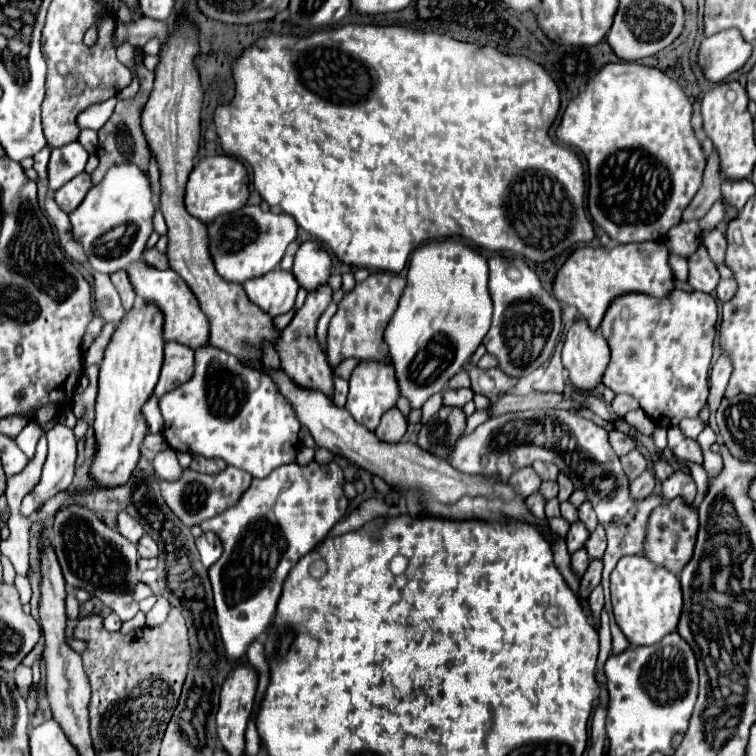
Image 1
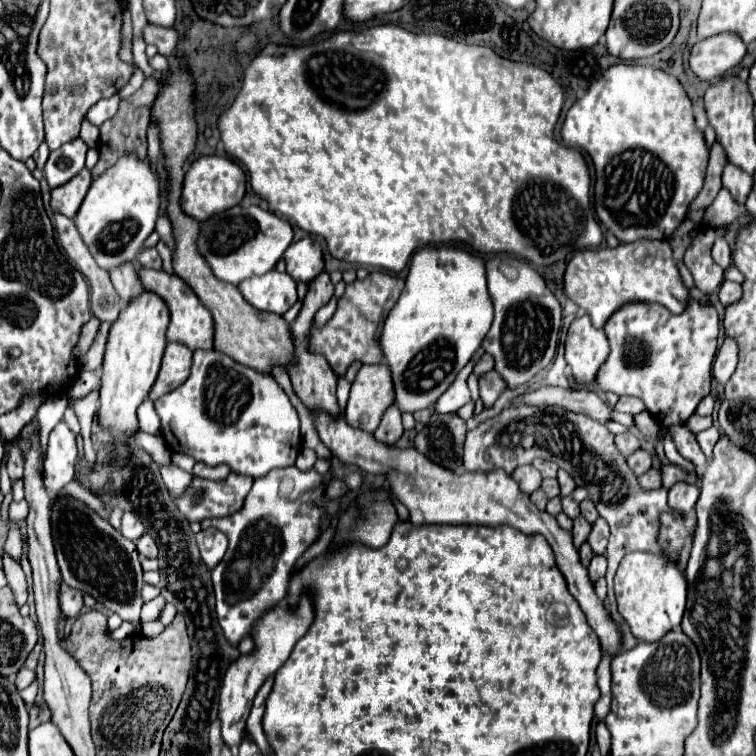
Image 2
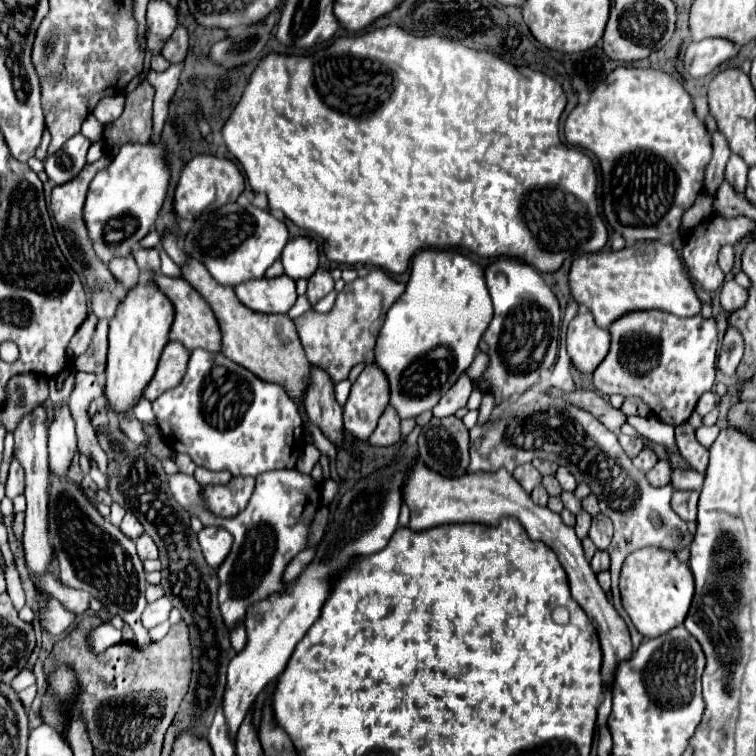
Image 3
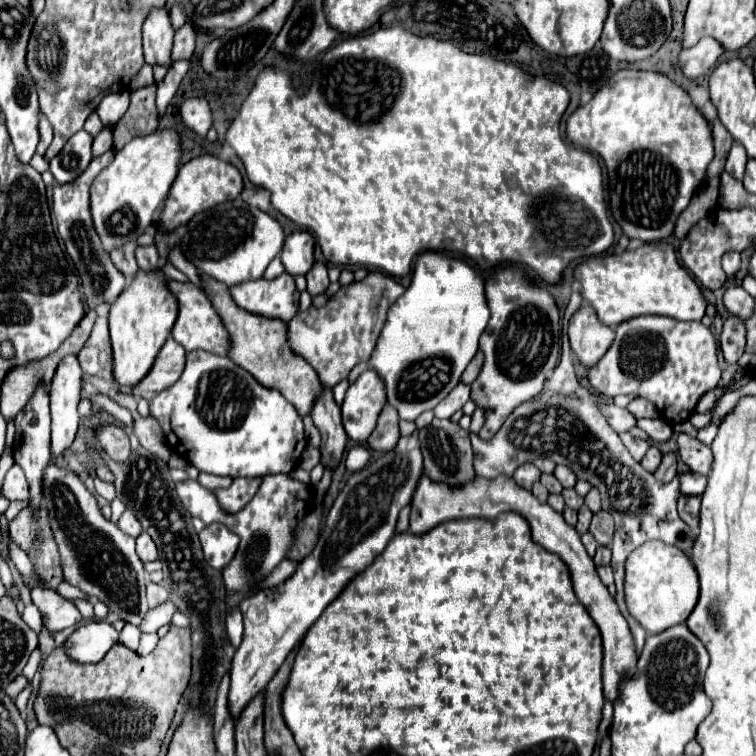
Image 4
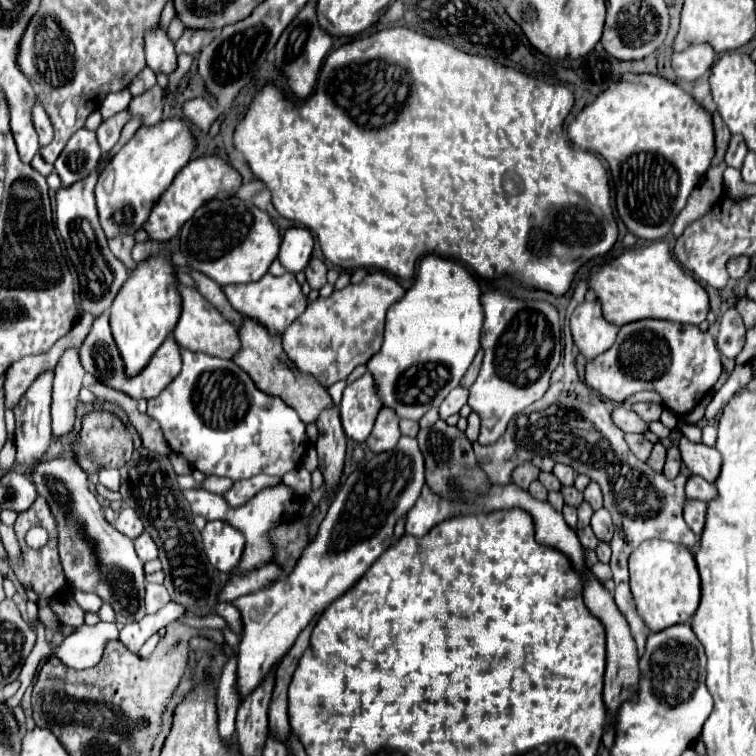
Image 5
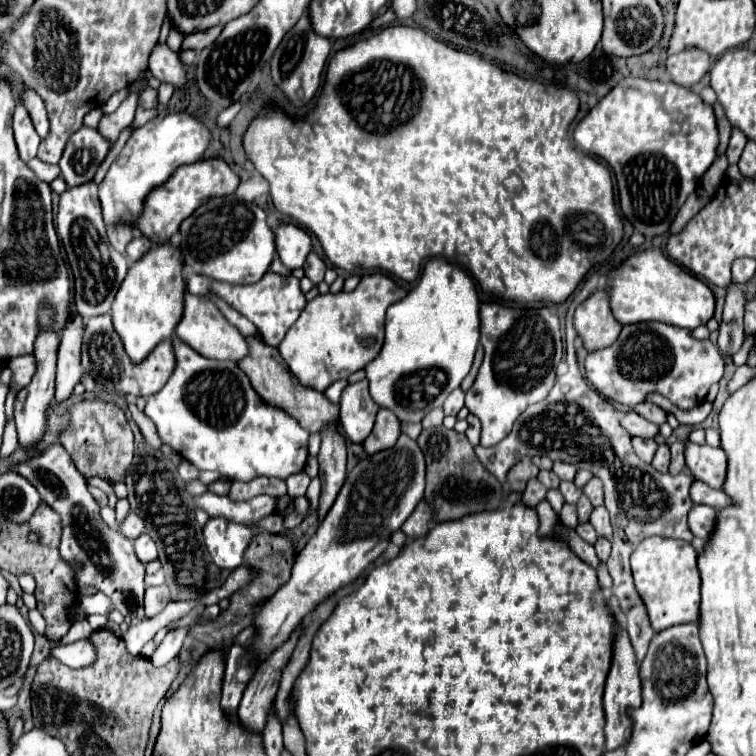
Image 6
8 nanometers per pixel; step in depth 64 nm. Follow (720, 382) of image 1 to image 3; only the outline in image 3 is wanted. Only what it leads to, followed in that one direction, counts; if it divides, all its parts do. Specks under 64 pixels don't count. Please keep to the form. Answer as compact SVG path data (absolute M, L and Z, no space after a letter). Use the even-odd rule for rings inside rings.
M728 328L718 356L718 372L722 372L724 376L732 376L742 358L742 352L744 352L742 336L736 334L736 328Z

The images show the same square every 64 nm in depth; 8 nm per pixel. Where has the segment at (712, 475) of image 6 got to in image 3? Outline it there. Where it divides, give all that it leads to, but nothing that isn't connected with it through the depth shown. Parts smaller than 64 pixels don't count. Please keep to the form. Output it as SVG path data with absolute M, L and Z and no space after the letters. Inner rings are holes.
M686 422L676 426L676 446L682 454L682 458L700 474L704 474L704 468L708 466L708 450L698 444L694 436L694 428Z

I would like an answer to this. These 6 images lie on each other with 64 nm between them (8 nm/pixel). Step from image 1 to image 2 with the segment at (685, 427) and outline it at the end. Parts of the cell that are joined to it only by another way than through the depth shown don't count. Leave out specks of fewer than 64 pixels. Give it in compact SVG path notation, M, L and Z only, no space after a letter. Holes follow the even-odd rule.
M694 414L694 416L690 416L690 418L686 420L686 428L688 428L692 434L698 434L698 432L710 428L710 426L712 426L712 416L698 416L698 414Z

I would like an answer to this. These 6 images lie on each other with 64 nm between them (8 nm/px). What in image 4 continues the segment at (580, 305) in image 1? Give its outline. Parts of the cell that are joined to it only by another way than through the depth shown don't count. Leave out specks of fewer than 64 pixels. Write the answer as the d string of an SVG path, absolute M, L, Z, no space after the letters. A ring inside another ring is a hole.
M644 242L636 250L588 258L576 266L574 280L580 282L580 296L596 310L598 320L610 328L642 314L702 320L706 312L706 300L700 288L682 268L676 250L668 242Z

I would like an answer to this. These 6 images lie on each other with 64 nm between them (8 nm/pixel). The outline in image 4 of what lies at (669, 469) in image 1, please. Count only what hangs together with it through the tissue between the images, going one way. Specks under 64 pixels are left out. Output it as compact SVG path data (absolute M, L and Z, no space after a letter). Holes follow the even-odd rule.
M682 472L682 474L678 474L678 478L680 478L680 492L682 494L700 496L704 492L704 488L706 488L706 476L702 476L702 474Z

